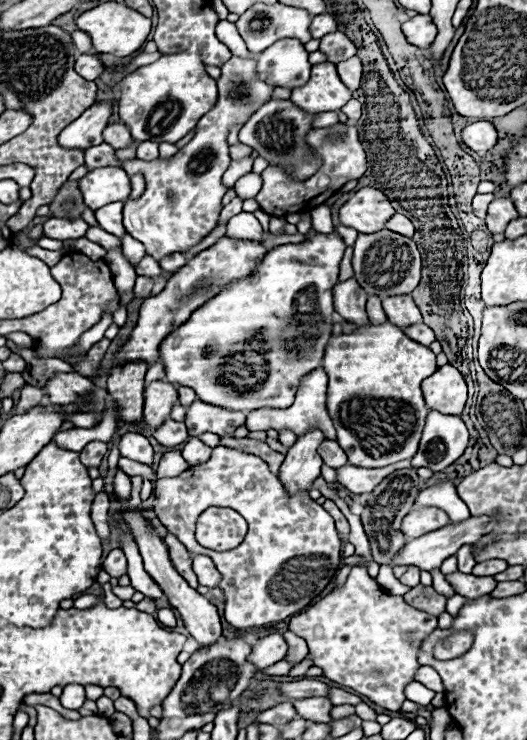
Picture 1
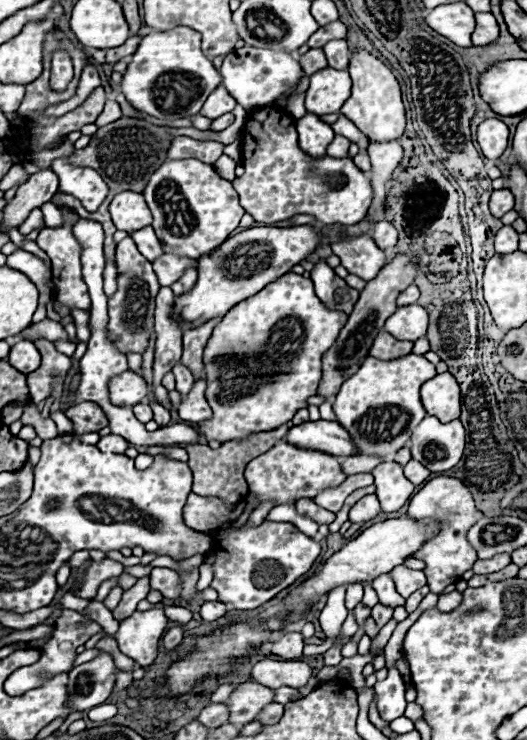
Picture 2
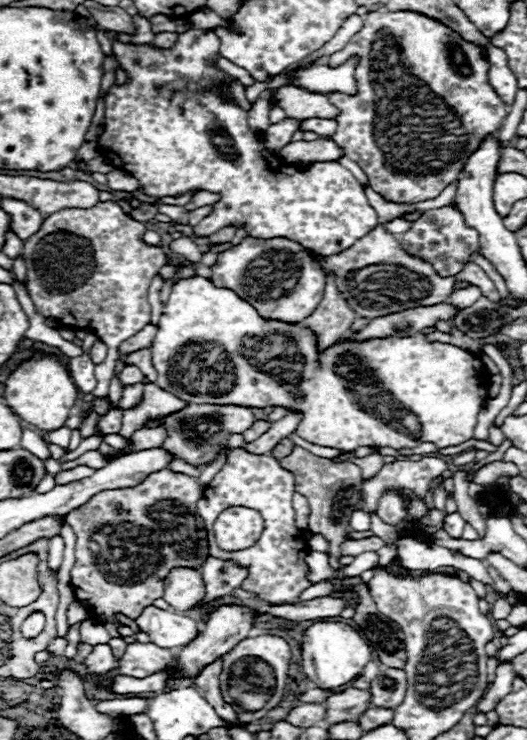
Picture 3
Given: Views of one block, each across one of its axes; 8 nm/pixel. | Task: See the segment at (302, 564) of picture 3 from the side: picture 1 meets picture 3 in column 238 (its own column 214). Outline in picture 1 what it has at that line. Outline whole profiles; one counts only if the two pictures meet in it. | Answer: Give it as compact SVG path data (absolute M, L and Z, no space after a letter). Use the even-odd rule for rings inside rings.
M216 446L208 462L192 466L190 470L186 470L176 478L158 480L156 512L162 524L168 528L168 532L174 534L192 554L206 554L214 560L218 572L222 574L218 588L226 596L224 618L234 628L252 628L252 626L264 626L270 622L284 622L290 616L302 612L328 586L328 582L334 578L342 562L342 542L334 528L334 520L320 504L310 500L308 490L288 494L282 482L278 480L278 476L274 476L268 470L262 458L248 452L240 452L236 448ZM210 506L234 508L236 512L240 512L240 516L246 518L248 534L238 548L228 552L216 552L216 550L202 548L196 542L194 524L198 516Z

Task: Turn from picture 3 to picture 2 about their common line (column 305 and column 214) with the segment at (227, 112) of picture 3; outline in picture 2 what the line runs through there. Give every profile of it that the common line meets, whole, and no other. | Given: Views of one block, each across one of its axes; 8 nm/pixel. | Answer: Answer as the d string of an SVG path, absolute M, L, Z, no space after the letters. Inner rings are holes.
M196 158L166 160L150 178L144 188L144 198L154 216L154 230L166 254L184 258L200 258L222 244L234 228L238 228L244 208L238 202L238 194L232 182L220 178L212 164L204 164Z

